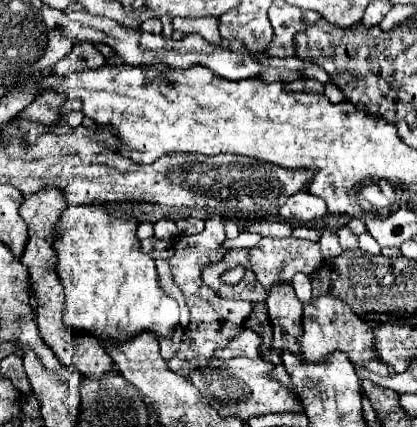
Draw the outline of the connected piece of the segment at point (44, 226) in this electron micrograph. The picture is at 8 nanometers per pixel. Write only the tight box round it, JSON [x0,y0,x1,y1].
[19,188,115,380]

